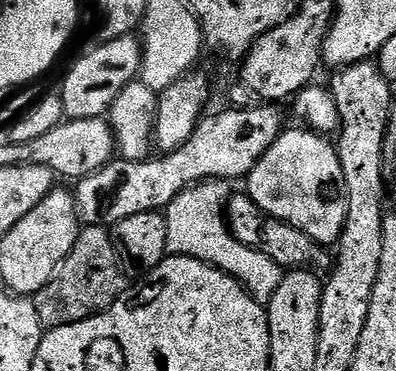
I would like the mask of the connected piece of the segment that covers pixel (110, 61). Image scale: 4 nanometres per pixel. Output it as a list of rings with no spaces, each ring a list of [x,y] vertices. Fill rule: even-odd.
[[[129,35],[113,41],[100,43],[97,49],[89,51],[72,65],[64,77],[64,89],[59,90],[64,104],[64,115],[68,119],[94,119],[104,117],[111,109],[114,99],[122,90],[140,76],[140,64],[144,58],[142,41],[139,36]]]

